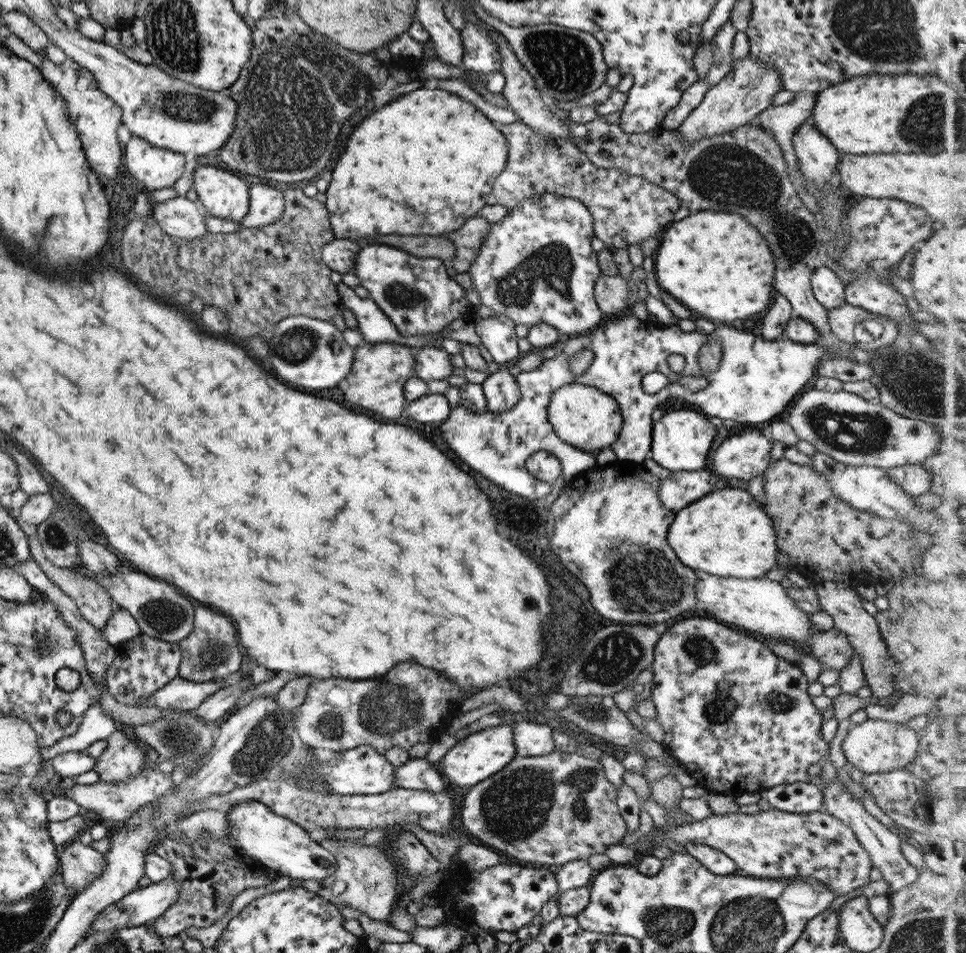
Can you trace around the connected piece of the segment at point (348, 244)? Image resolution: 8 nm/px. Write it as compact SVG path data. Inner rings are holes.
M334 238L321 247L321 260L325 266L341 275L352 273L356 254L359 252L361 244L361 242L351 241L347 238Z

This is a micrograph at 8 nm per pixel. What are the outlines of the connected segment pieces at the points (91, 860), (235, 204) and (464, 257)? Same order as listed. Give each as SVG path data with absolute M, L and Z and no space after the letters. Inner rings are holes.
M78 840L59 848L60 875L65 888L79 893L103 872L106 866L104 854L91 846L83 846Z
M213 165L195 167L192 186L197 201L208 215L241 222L248 209L248 187L241 178Z
M476 216L467 218L467 222L461 228L445 235L456 248L454 257L450 262L457 273L466 272L473 264L489 231L490 223Z

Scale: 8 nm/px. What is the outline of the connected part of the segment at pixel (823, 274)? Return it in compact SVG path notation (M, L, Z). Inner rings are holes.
M817 265L810 276L810 289L815 300L827 310L844 302L844 285L827 267Z

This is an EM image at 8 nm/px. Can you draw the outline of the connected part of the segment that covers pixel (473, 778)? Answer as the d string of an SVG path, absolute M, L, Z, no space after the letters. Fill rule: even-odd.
M505 723L505 726L487 728L458 739L439 761L440 772L451 783L465 790L501 770L510 760L513 760L515 751L512 727Z

